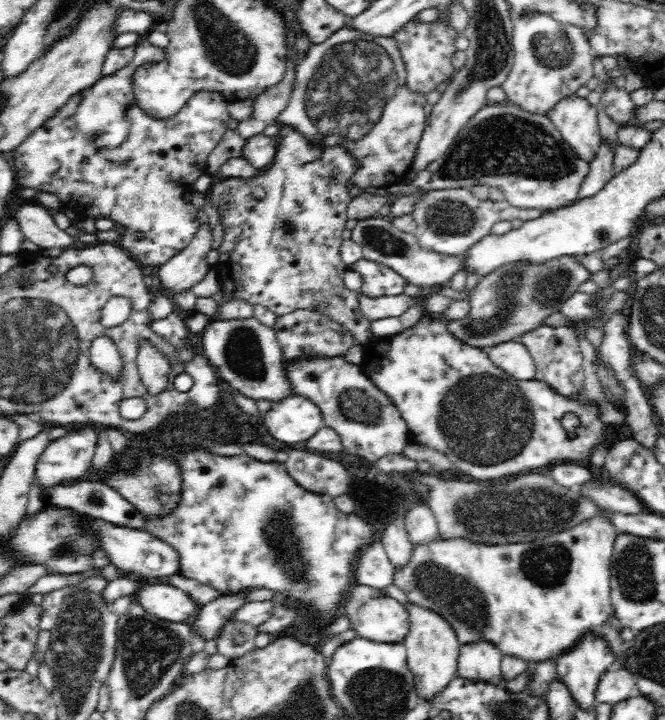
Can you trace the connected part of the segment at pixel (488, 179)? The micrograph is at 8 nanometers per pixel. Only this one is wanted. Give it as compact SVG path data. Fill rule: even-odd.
M487 104L464 125L445 154L436 158L436 161L404 184L410 185L411 188L419 187L425 191L486 184L488 187L500 188L501 198L517 209L538 208L548 212L570 206L577 201L578 192L588 172L590 172L590 163L573 150L545 115L526 112L514 104Z

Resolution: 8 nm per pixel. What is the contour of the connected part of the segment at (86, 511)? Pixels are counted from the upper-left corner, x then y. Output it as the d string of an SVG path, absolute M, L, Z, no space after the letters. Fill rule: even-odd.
M80 481L70 485L58 483L50 485L50 488L38 485L38 489L40 489L40 498L42 498L45 507L50 506L56 509L68 509L68 511L75 511L77 514L102 519L120 526L143 529L145 523L144 513L120 497L114 489L110 488L110 486L106 486L102 481Z

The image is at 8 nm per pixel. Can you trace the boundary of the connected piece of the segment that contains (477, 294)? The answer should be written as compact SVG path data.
M564 254L544 264L518 261L502 265L498 270L480 276L474 288L459 290L460 294L466 294L469 310L461 319L447 320L448 331L462 342L482 350L503 342L519 340L527 332L544 325L544 320L548 316L560 312L564 300L577 292L581 284L592 280L593 274L580 262L579 258L580 255Z

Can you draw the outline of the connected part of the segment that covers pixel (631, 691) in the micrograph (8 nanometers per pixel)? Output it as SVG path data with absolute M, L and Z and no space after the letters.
M620 669L604 671L600 676L596 690L597 703L618 704L630 697L638 697L640 692L631 671Z

